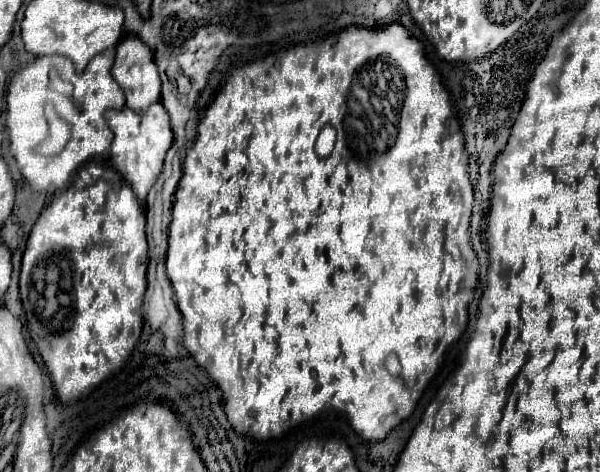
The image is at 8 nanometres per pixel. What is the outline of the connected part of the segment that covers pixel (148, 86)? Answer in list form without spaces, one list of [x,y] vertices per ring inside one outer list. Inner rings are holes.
[[[128,36],[116,46],[116,62],[112,68],[112,76],[122,86],[126,94],[126,106],[130,110],[144,112],[152,102],[160,100],[160,76],[154,62],[154,54],[138,36]]]

